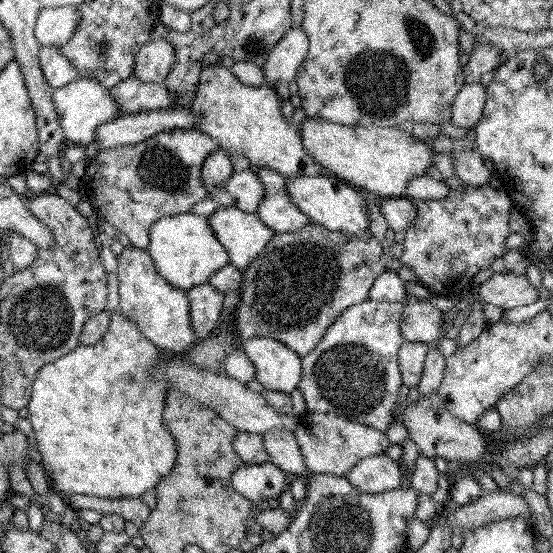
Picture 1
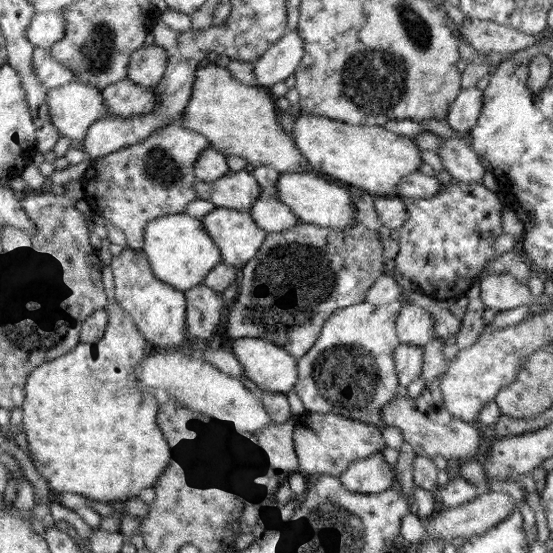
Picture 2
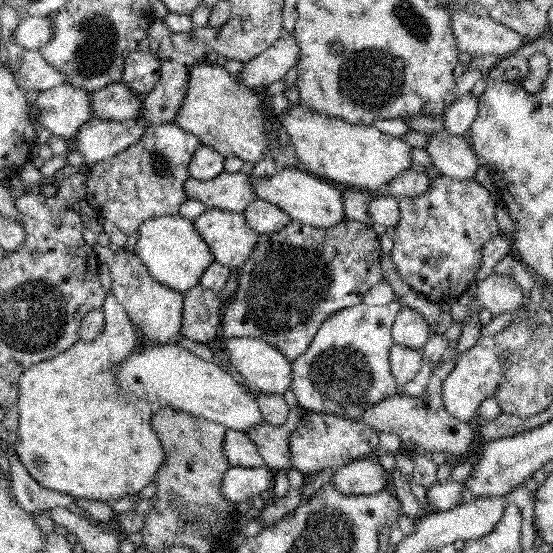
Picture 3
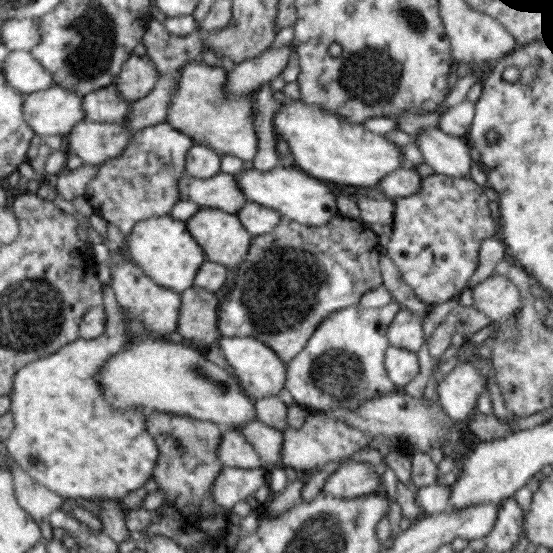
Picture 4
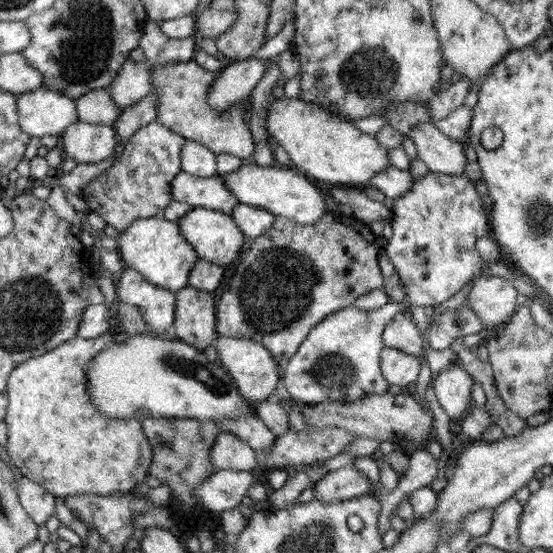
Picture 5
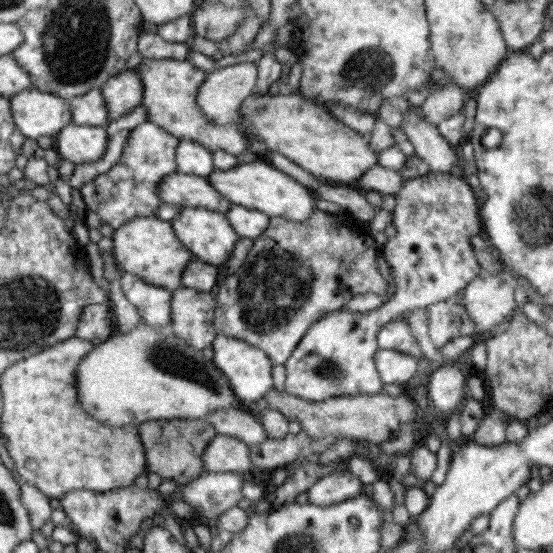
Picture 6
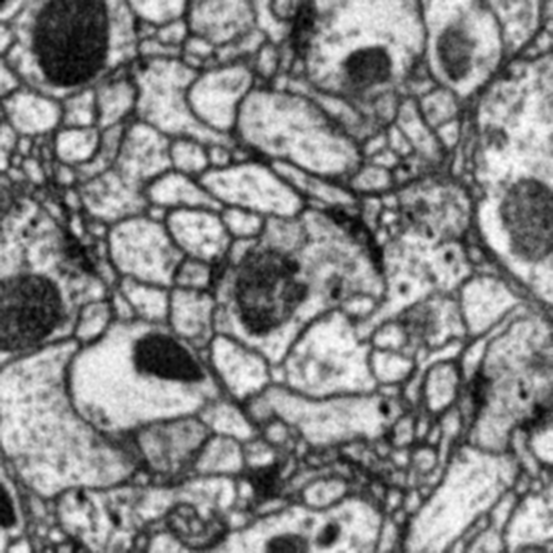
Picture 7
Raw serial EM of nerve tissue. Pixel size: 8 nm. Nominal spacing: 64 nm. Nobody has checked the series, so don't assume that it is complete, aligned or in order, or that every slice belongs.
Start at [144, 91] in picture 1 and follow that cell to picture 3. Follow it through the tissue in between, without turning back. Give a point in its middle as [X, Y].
[118, 102]

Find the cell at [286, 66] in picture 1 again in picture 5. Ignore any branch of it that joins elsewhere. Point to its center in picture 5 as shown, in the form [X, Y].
[233, 86]

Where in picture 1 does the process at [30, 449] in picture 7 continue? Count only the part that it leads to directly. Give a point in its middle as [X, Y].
[98, 415]

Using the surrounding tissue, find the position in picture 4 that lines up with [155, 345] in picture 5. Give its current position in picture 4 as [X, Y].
[155, 345]

